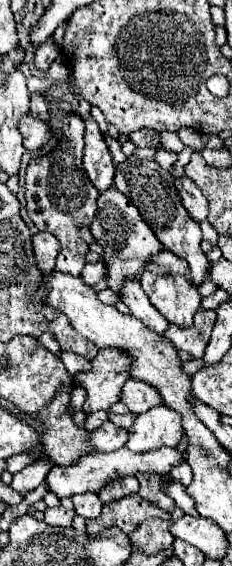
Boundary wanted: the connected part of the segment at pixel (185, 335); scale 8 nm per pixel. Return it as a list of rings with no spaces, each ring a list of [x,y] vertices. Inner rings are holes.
[[[199,309],[195,313],[195,321],[189,329],[179,327],[179,325],[169,325],[163,335],[173,345],[177,345],[177,349],[187,351],[191,357],[203,357],[211,331],[213,331],[213,325],[215,325],[215,311]]]

